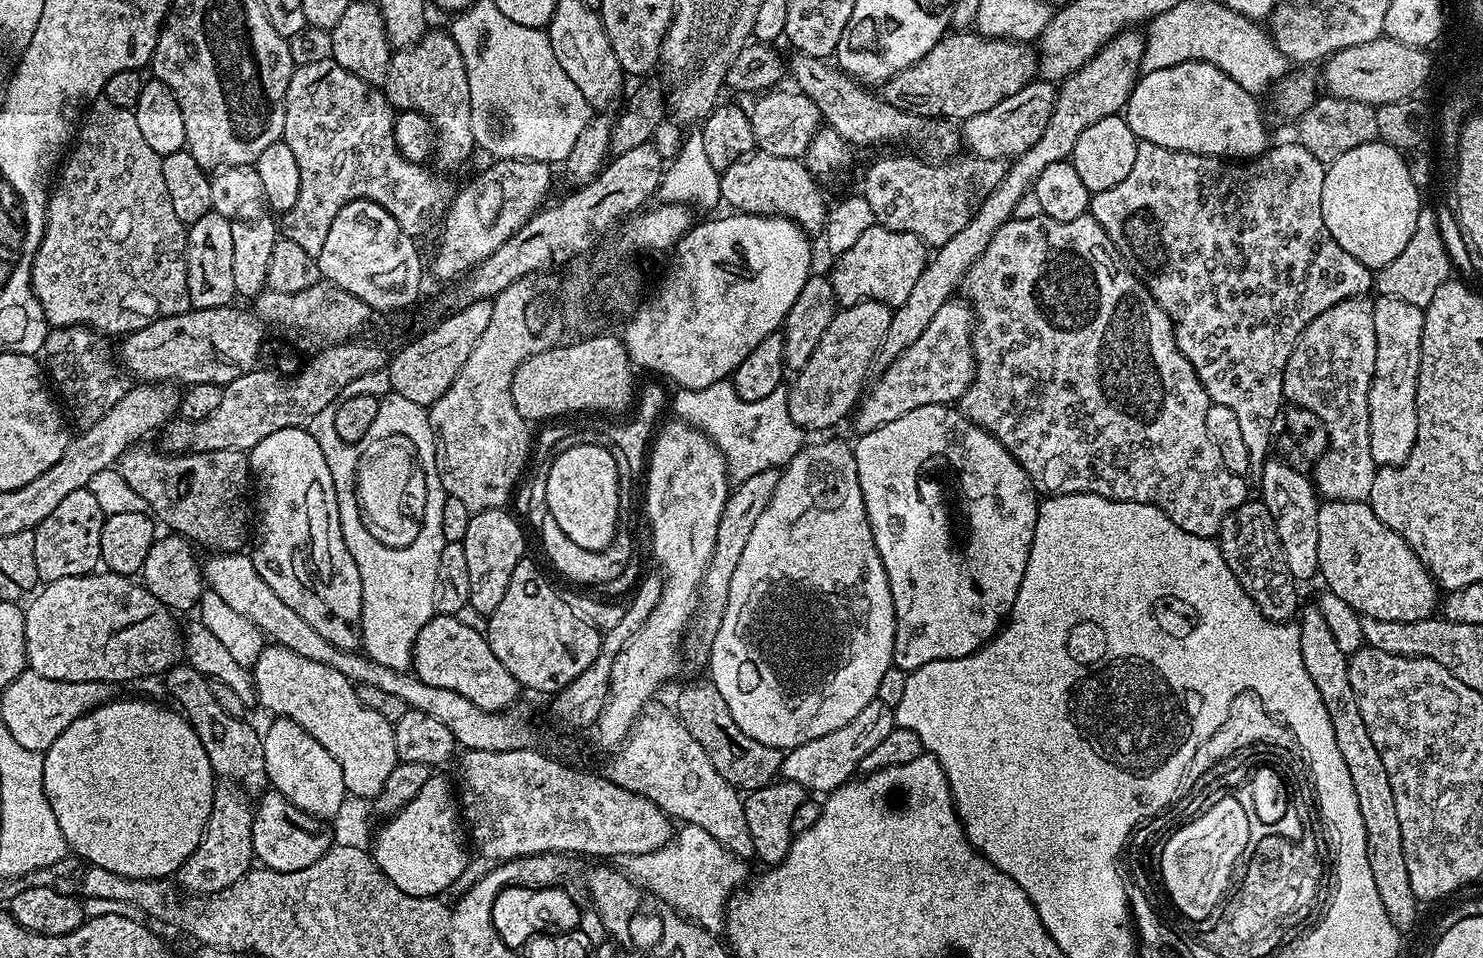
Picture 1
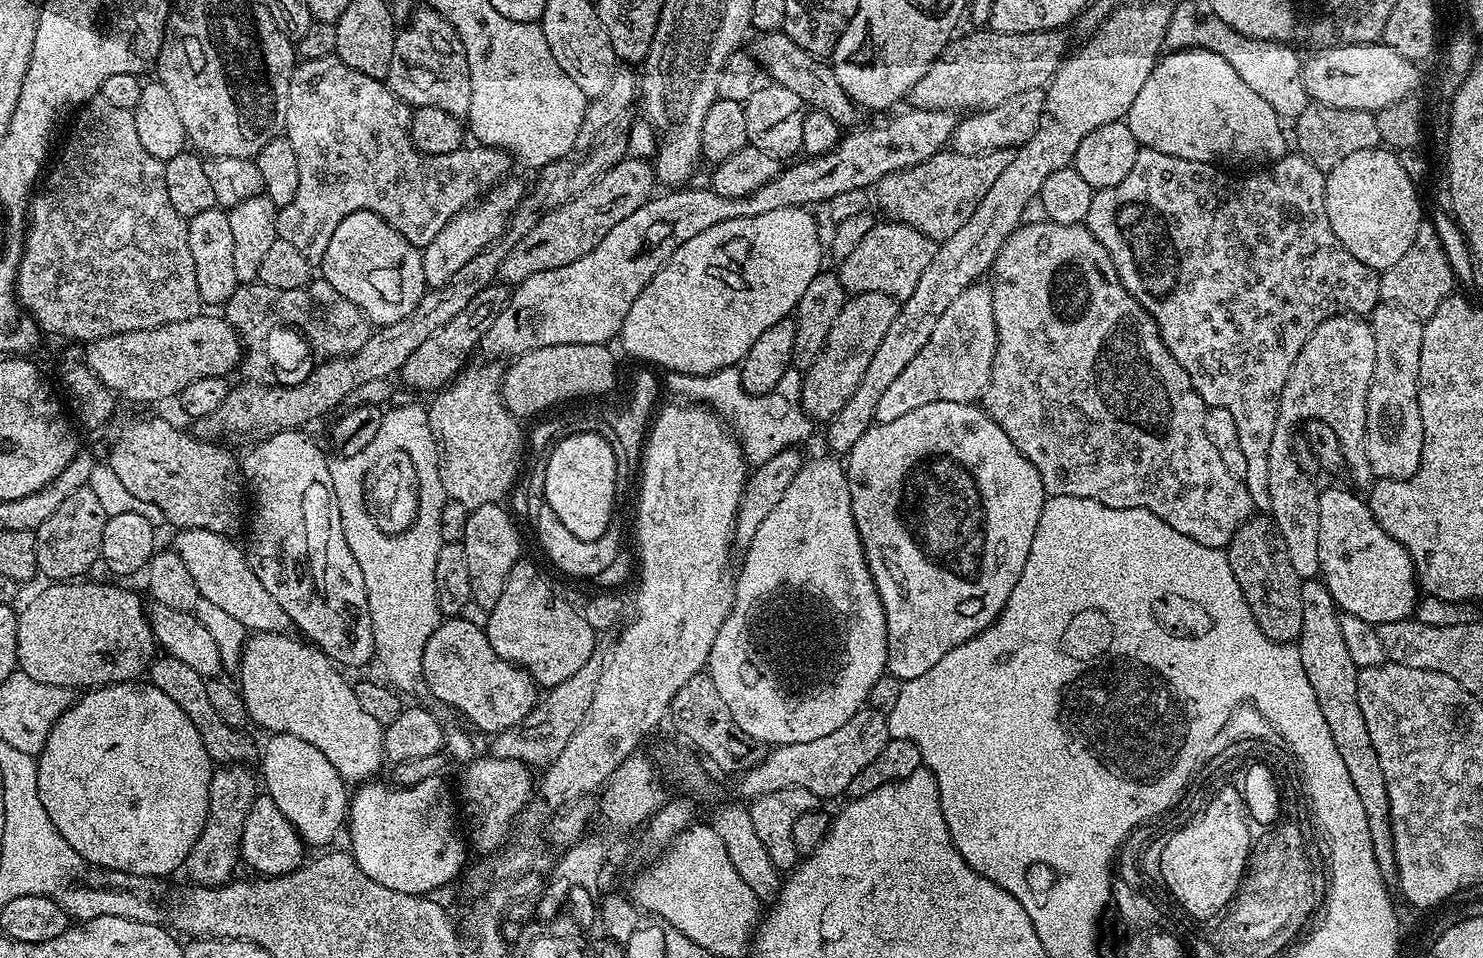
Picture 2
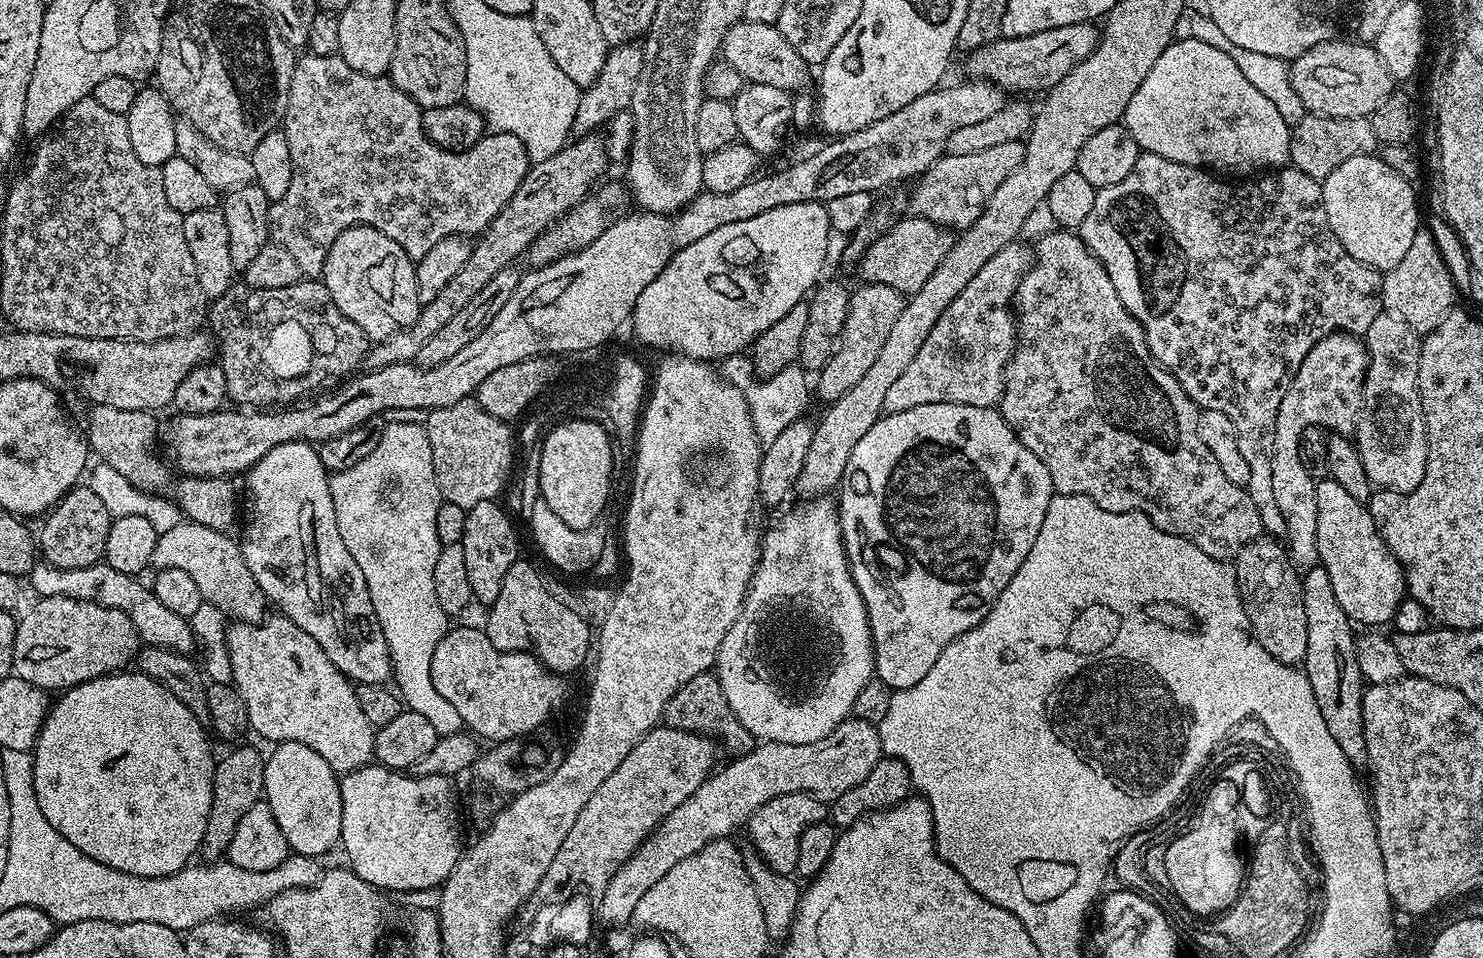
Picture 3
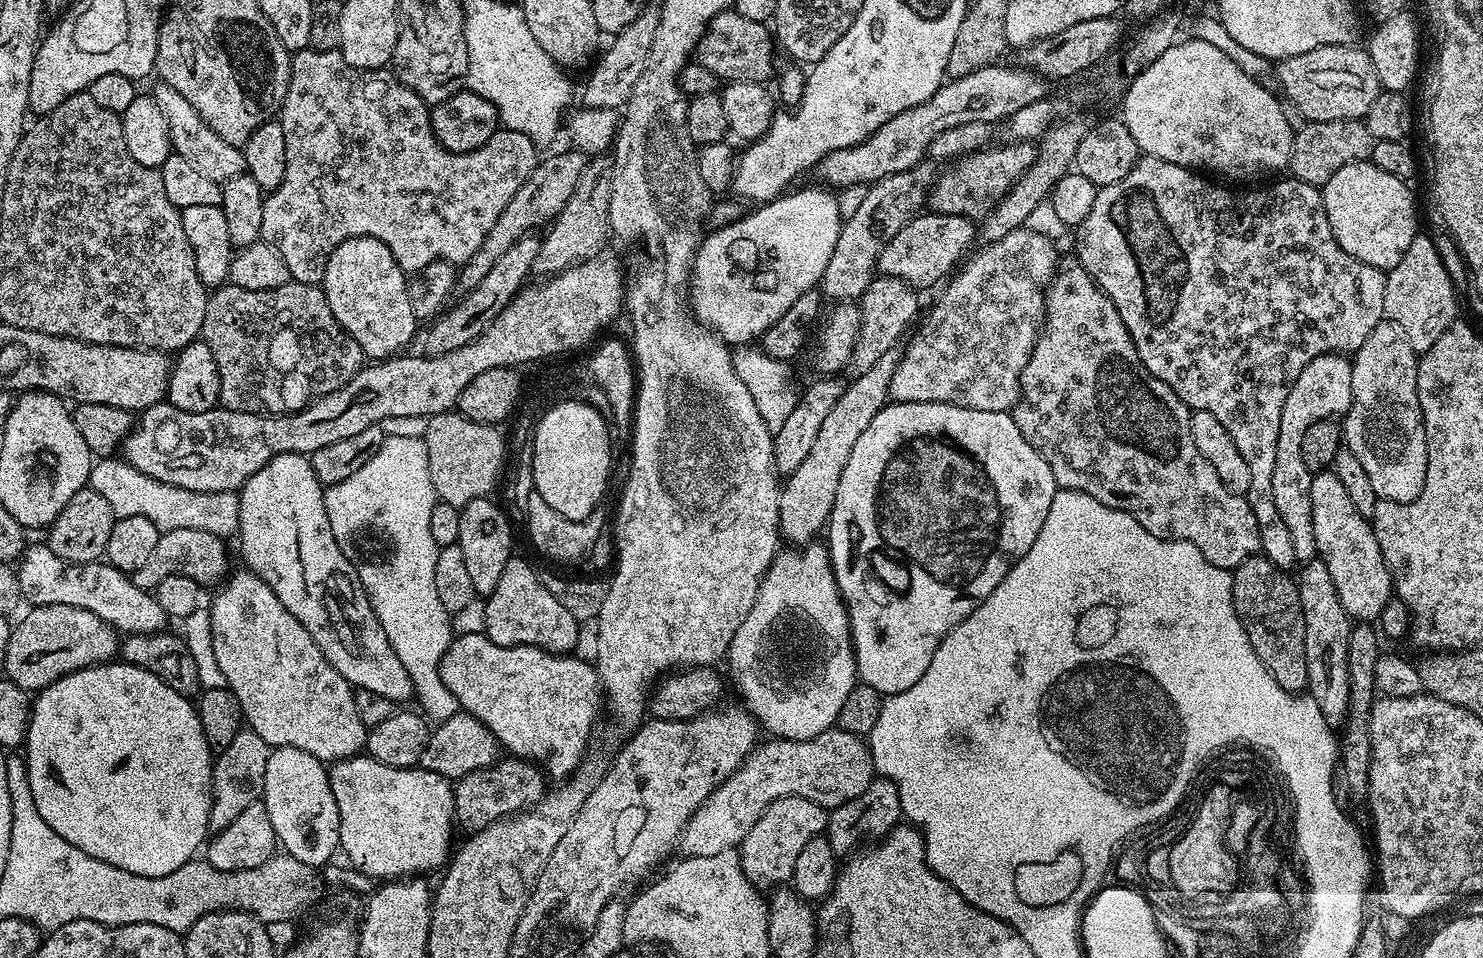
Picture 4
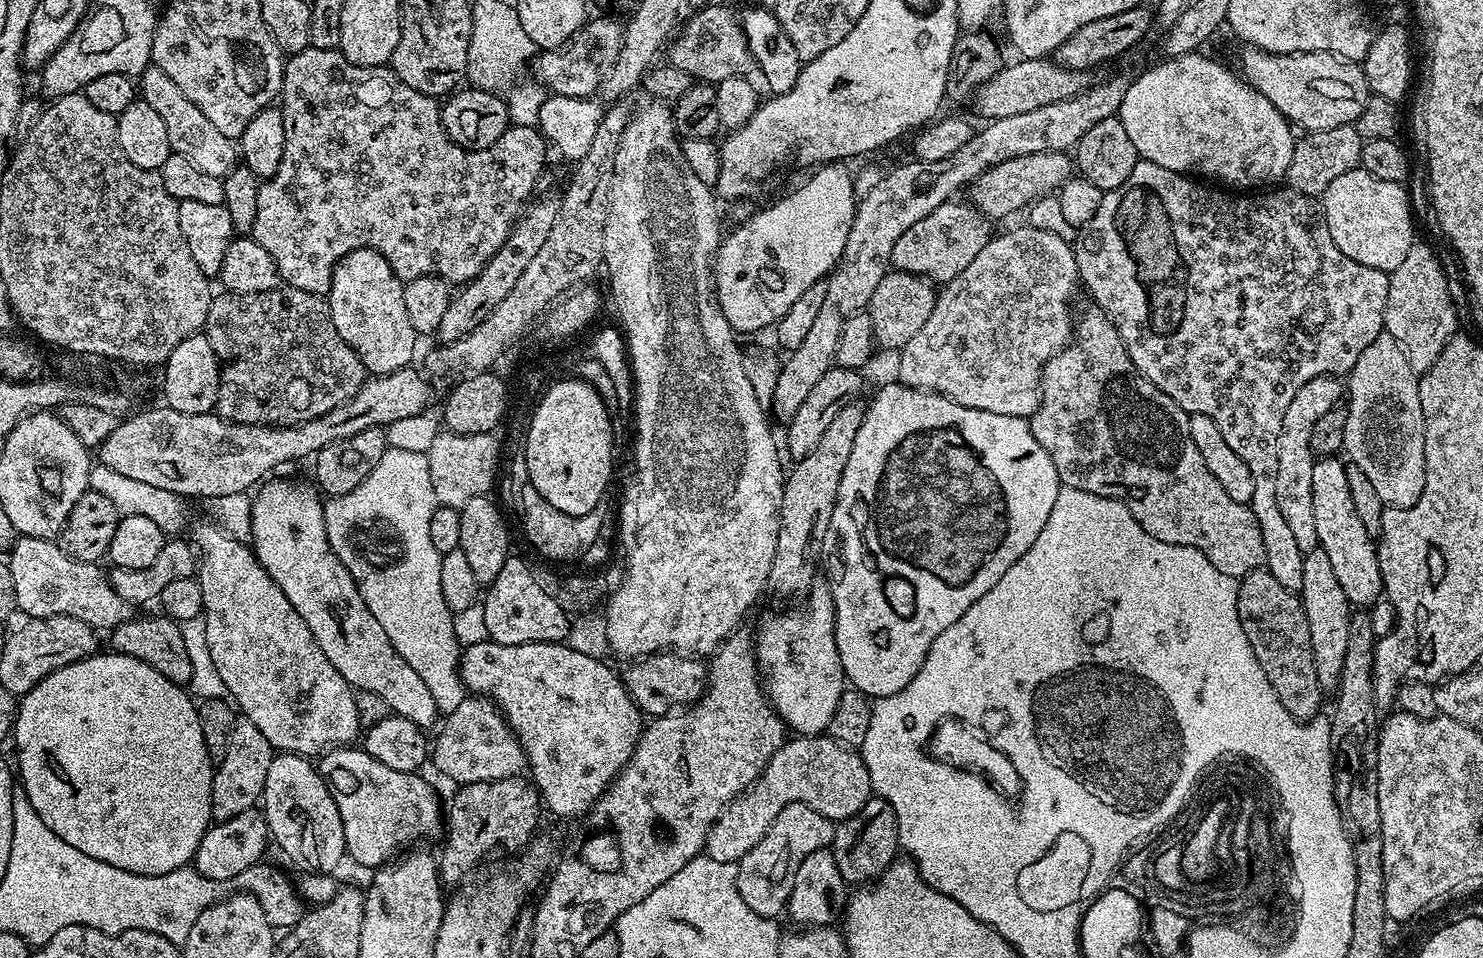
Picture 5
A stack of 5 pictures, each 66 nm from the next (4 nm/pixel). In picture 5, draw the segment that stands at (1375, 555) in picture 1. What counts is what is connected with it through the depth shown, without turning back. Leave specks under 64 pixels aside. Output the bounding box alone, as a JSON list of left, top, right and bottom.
[1314,456,1384,606]

